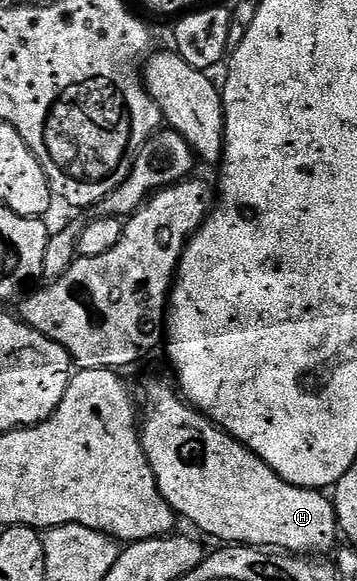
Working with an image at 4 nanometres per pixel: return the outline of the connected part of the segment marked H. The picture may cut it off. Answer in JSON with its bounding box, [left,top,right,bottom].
[141,377,339,556]

